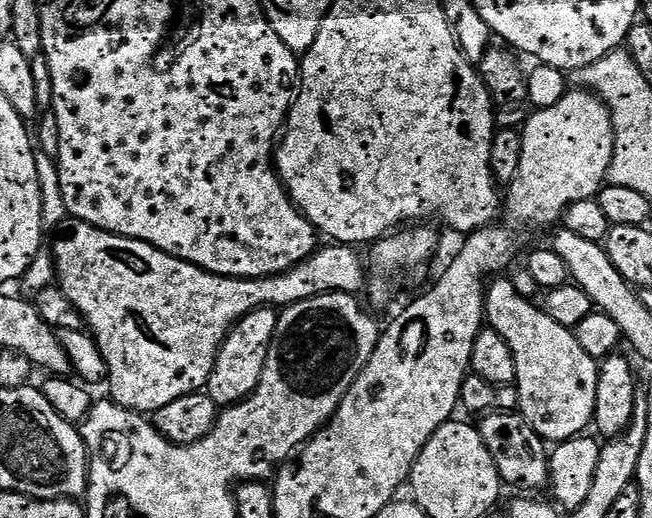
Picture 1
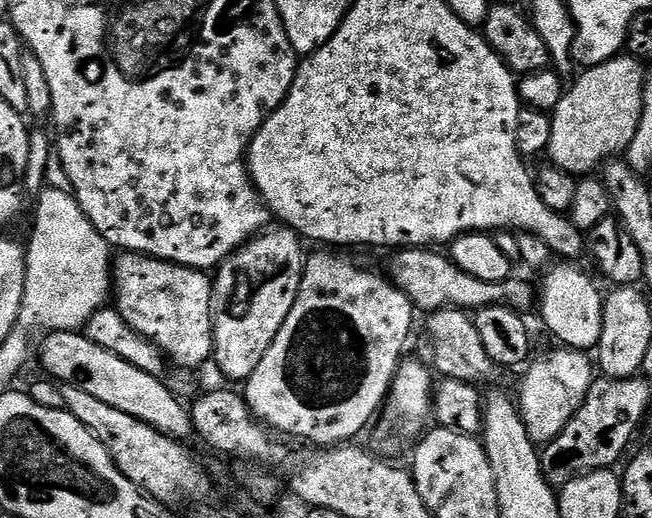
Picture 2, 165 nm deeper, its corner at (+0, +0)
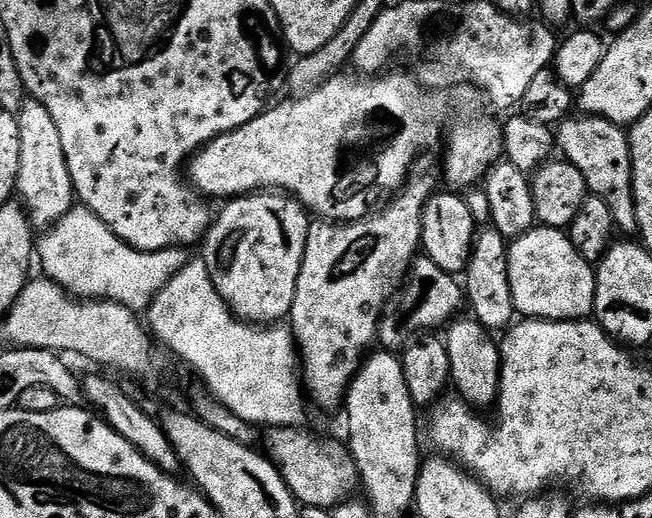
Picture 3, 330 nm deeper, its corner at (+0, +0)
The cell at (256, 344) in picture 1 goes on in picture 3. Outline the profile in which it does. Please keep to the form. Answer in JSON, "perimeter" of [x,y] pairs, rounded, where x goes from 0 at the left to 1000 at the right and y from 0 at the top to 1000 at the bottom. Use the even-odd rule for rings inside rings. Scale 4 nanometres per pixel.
{"perimeter":[[[406,367],[377,378],[351,384],[350,394],[327,423],[316,461],[311,465],[310,500],[319,512],[319,527],[334,560],[334,568],[350,587],[363,618],[394,629],[417,629],[443,608],[454,566],[454,546],[460,515],[466,504],[466,485],[475,438],[474,411],[452,378],[428,367]]]}

